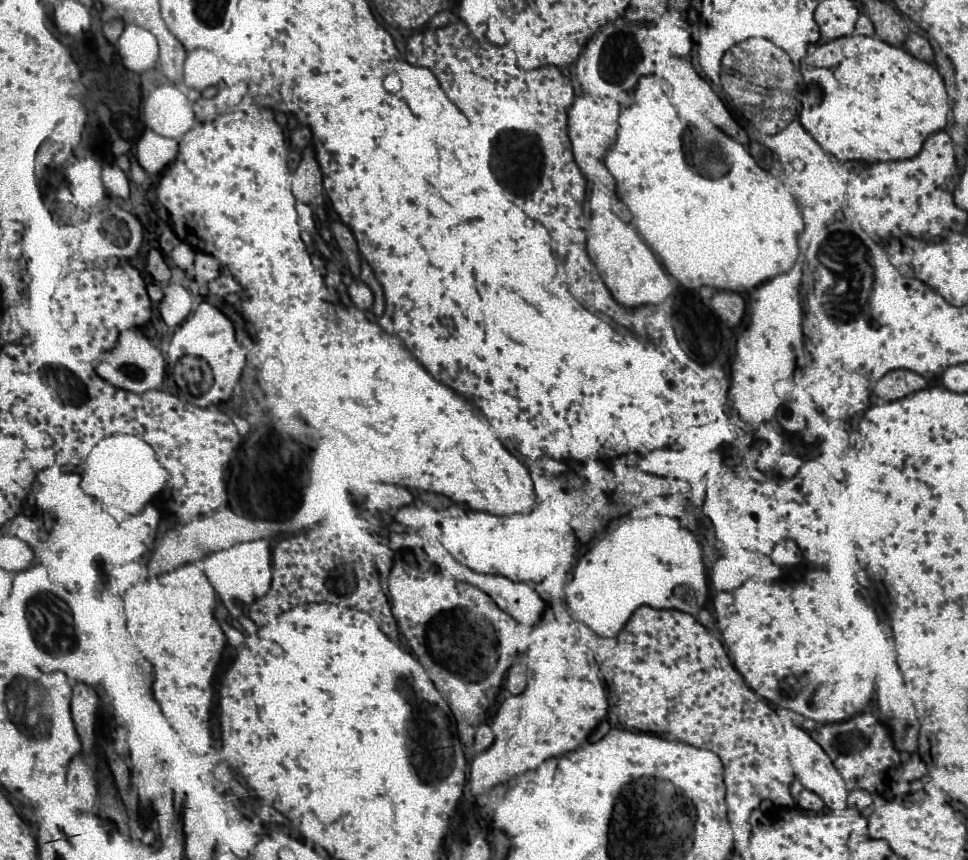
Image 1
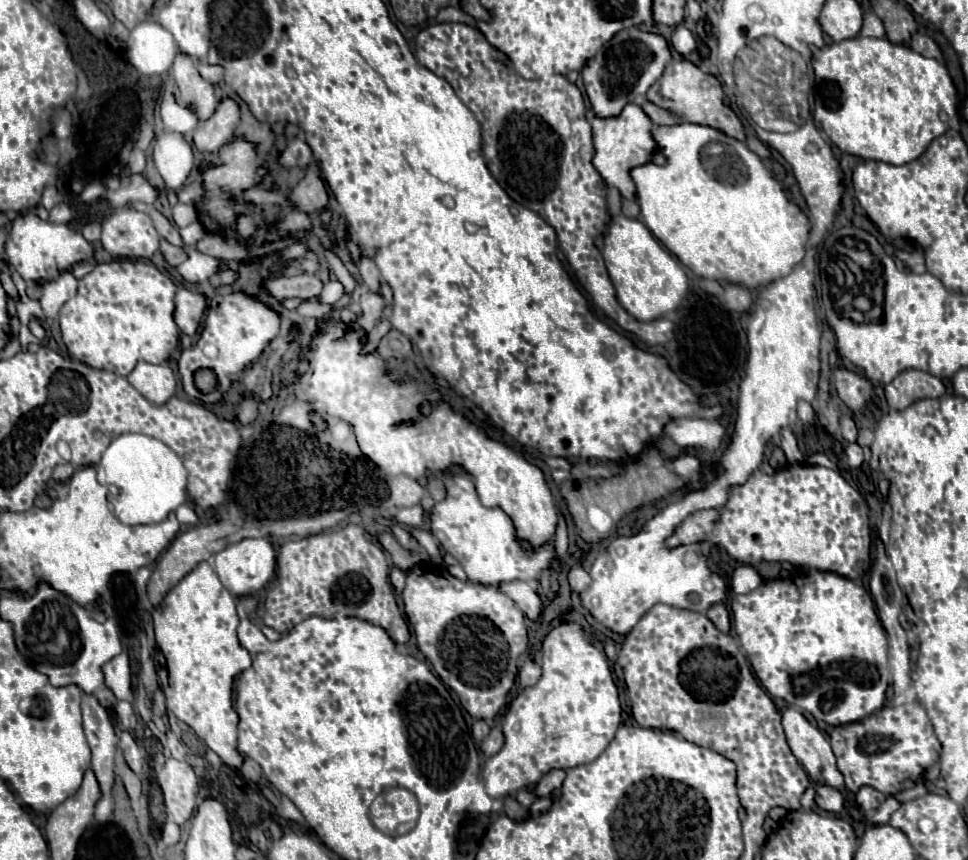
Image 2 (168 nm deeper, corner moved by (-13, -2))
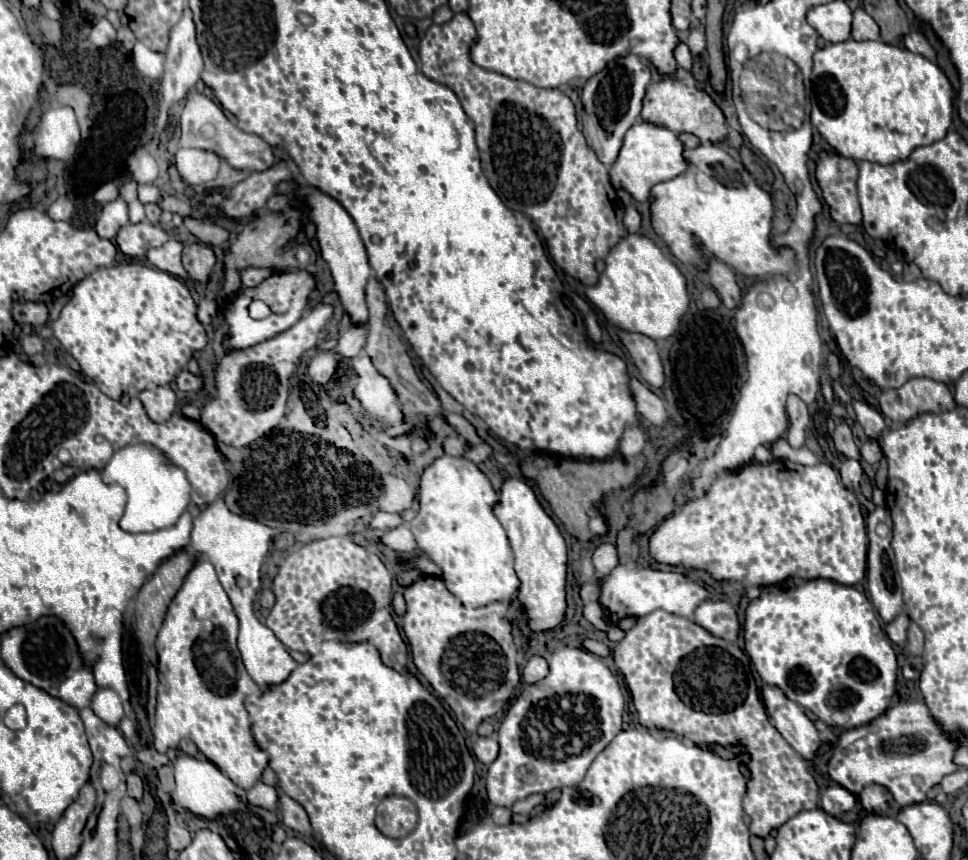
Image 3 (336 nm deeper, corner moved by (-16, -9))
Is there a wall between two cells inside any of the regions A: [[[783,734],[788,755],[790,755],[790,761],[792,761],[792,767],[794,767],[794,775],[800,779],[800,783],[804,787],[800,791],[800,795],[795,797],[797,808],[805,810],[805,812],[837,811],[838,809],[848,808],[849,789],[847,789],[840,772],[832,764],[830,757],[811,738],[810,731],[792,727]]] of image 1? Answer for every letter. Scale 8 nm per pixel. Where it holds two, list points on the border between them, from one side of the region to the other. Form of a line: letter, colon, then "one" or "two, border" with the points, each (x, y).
A: two, border (804, 788), (811, 790), (822, 801), (825, 810)

